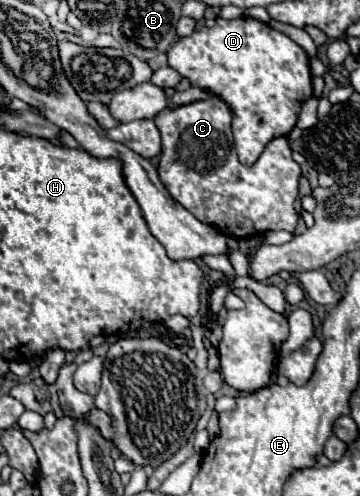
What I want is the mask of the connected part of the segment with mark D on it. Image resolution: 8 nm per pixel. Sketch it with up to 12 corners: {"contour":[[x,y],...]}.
{"contour":[[242,16],[168,50],[232,110],[242,164],[288,136],[312,96],[310,58]]}

